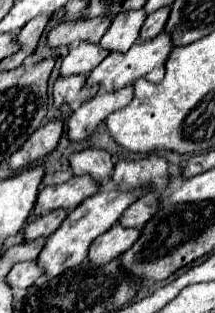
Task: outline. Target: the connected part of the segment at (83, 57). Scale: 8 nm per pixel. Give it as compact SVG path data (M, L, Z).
M94 42L76 44L70 48L70 54L64 58L64 62L60 66L60 74L62 76L88 74L88 72L92 72L92 68L96 68L104 60L104 56L108 56L108 52L110 50L106 50Z

